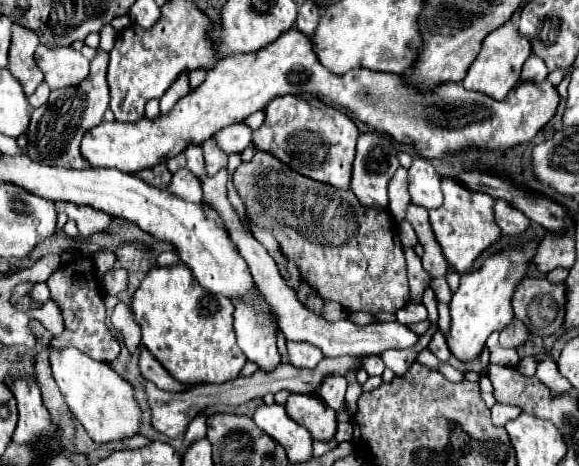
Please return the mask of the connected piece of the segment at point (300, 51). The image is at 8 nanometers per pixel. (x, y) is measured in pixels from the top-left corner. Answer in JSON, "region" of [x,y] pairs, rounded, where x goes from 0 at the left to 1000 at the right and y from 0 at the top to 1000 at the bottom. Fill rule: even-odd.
{"region":[[[497,64],[497,73],[487,73],[477,90],[470,90],[470,99],[459,99],[456,107],[446,107],[442,116],[408,116],[397,124],[380,124],[377,142],[370,142],[366,150],[356,155],[356,172],[339,193],[328,193],[328,202],[321,202],[314,215],[307,215],[304,227],[290,245],[276,245],[269,258],[245,253],[228,266],[176,262],[173,270],[166,270],[162,279],[155,279],[145,292],[138,322],[159,356],[173,356],[173,361],[193,356],[193,361],[214,365],[221,373],[242,369],[242,365],[263,361],[276,348],[287,348],[290,339],[307,335],[328,309],[349,313],[359,296],[370,292],[373,279],[408,266],[408,262],[421,258],[425,249],[439,245],[442,236],[456,236],[456,227],[477,206],[525,202],[525,197],[556,202],[556,206],[570,210],[577,223],[601,232],[604,240],[611,240],[611,249],[622,262],[636,266],[639,275],[674,288],[680,300],[687,300],[694,309],[715,313],[715,322],[729,339],[760,339],[770,326],[788,326],[788,322],[798,322],[815,309],[846,318],[846,322],[874,322],[891,309],[915,305],[929,288],[929,279],[936,279],[957,253],[964,219],[967,219],[964,193],[946,172],[929,176],[929,180],[898,176],[891,185],[891,193],[884,193],[884,202],[877,202],[874,215],[857,219],[829,197],[808,197],[794,180],[763,180],[756,193],[729,202],[729,197],[718,197],[712,185],[705,185],[694,163],[667,159],[667,155],[642,155],[642,150],[629,150],[629,146],[615,146],[615,150],[604,150],[601,159],[580,163],[570,150],[563,150],[560,142],[553,142],[549,124],[539,116],[539,90],[532,77],[518,73],[515,64]]]}

